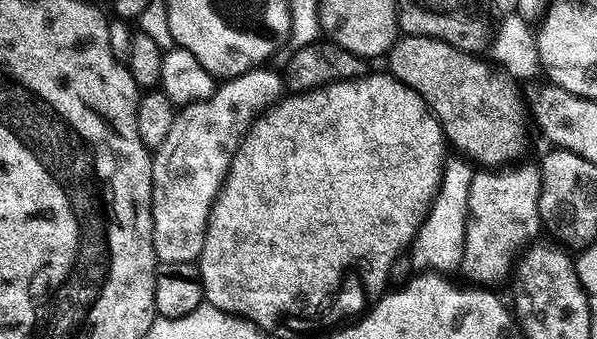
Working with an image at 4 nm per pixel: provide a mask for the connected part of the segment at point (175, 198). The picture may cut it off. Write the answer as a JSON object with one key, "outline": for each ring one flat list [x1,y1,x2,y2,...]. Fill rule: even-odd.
{"outline":[[270,67,248,69,243,75,230,77,218,84,215,92,207,99,184,106,174,116,167,139,156,146,153,158,153,246,158,262,171,263,196,262,203,251,203,239,209,222,209,212,213,209,225,177,237,153,237,146,262,113,270,110,281,101,287,86,282,74]]}

